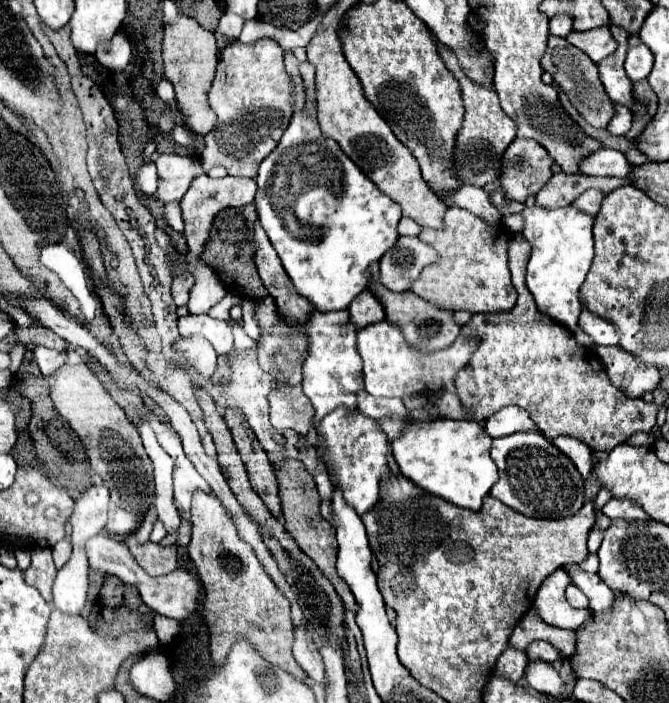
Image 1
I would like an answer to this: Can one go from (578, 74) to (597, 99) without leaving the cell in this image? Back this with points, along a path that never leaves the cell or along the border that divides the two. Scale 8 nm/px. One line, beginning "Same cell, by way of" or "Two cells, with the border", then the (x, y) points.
Same cell, by way of (586, 86)

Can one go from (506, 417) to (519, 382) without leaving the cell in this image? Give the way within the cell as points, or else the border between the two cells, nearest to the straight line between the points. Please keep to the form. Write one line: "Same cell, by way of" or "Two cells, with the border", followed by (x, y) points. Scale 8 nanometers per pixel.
Two cells, with the border (486, 420), (489, 419), (489, 416), (495, 415), (495, 413), (506, 406), (517, 405), (529, 413), (531, 420), (537, 425), (540, 433), (543, 433)

